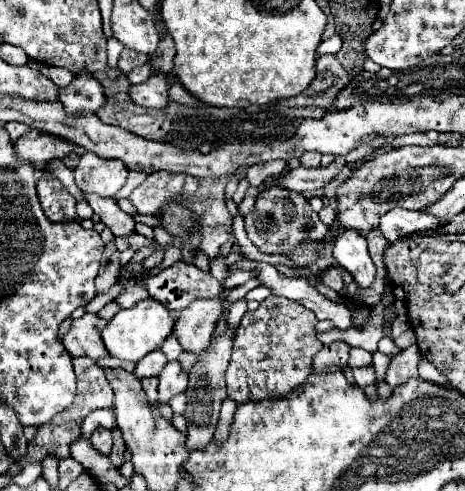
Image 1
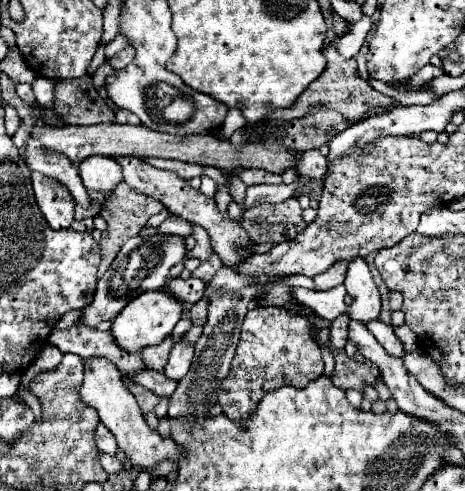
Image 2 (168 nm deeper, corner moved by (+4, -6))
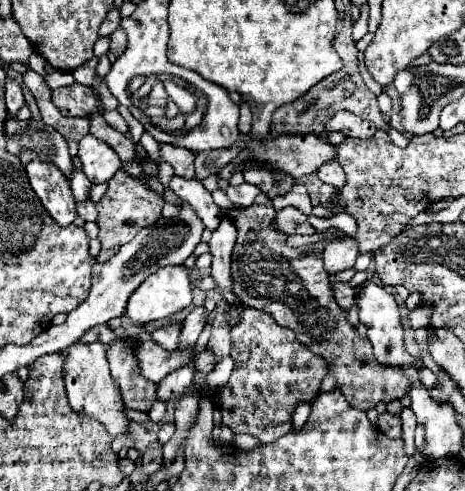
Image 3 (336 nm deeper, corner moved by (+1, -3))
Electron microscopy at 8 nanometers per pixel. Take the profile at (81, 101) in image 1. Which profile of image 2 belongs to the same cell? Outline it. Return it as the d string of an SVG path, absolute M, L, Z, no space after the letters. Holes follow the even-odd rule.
M38 76L36 82L32 84L32 88L34 88L34 94L36 94L36 102L40 106L48 106L48 104L52 104L56 100L54 98L54 84L52 84L52 80L44 80L42 76Z

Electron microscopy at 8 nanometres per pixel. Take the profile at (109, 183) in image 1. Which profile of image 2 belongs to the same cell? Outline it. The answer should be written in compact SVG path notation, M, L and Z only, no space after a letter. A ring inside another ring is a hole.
M88 156L80 164L80 176L84 188L106 194L122 182L122 168L108 156Z

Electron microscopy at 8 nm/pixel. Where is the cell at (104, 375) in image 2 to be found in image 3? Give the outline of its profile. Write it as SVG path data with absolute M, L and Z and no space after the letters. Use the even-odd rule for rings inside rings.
M73 343L63 351L65 357L65 389L69 397L69 405L97 421L101 421L107 431L113 437L119 437L127 433L127 417L123 413L123 403L119 401L119 389L115 387L115 381L111 379L107 357L105 357L105 345L103 343Z

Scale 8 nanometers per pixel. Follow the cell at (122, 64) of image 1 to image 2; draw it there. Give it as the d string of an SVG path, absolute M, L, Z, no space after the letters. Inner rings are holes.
M128 46L126 50L122 50L122 52L118 52L116 56L112 56L108 62L110 62L110 66L112 66L112 68L122 70L122 68L126 68L132 60L134 60L134 48L132 48L132 46Z

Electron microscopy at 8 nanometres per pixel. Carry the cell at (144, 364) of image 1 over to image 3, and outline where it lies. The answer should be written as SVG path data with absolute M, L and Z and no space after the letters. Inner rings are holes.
M169 323L167 327L161 327L157 331L151 333L151 339L157 341L163 349L167 351L175 351L177 343L179 343L179 333L181 333L181 323Z

